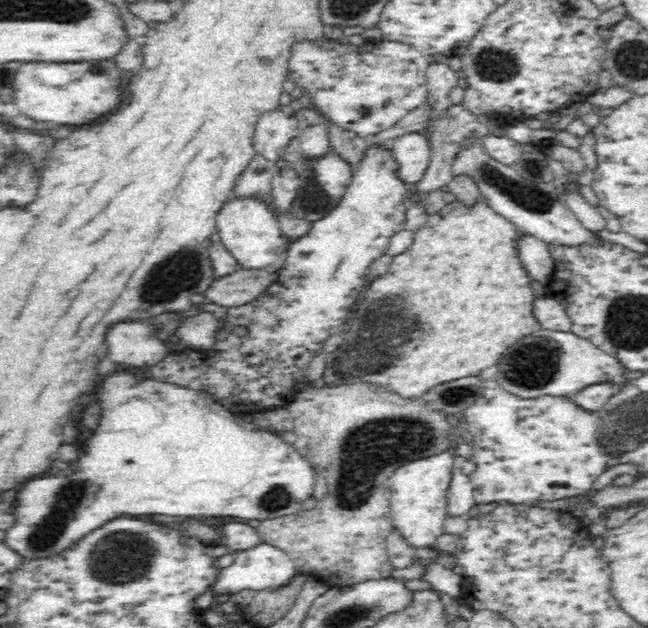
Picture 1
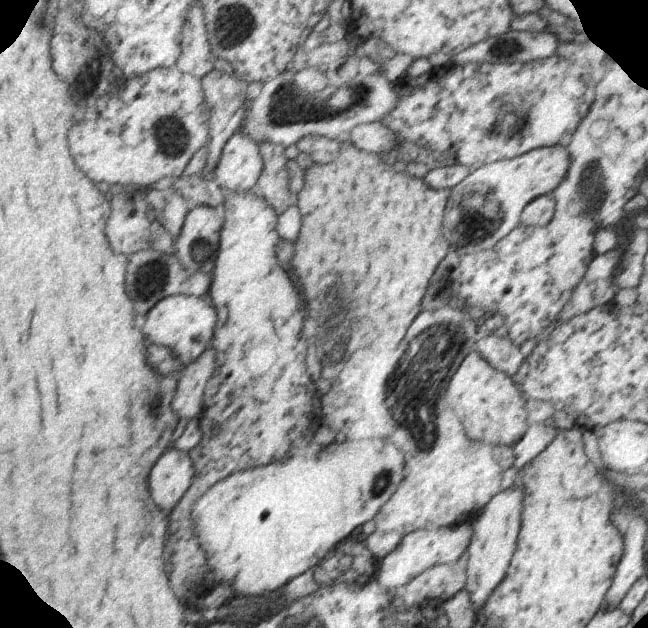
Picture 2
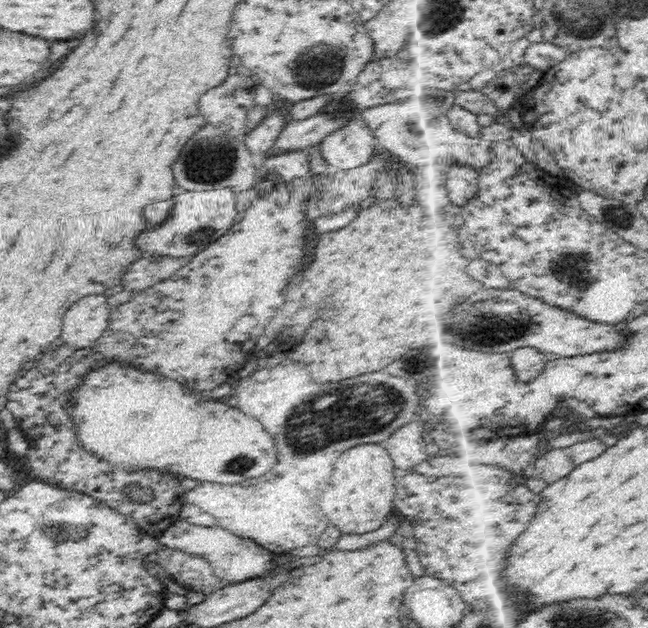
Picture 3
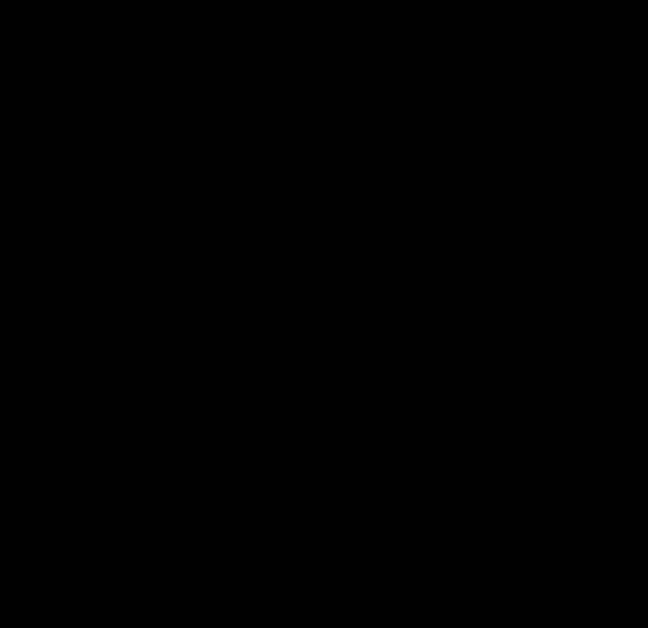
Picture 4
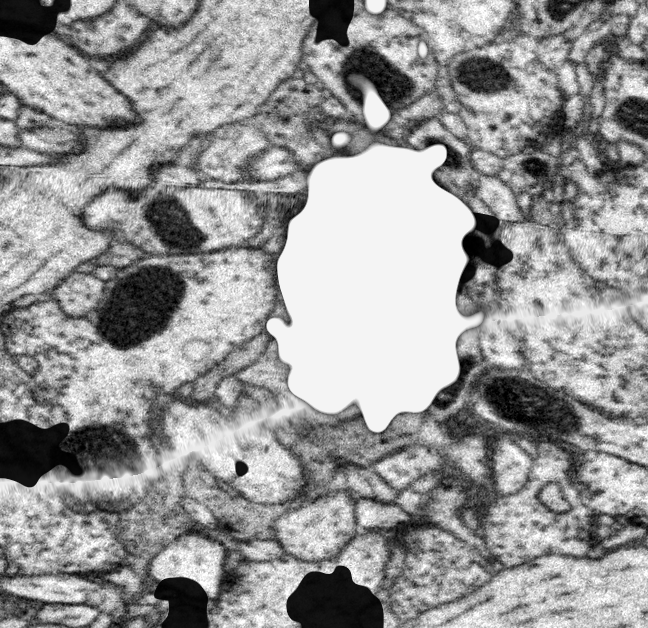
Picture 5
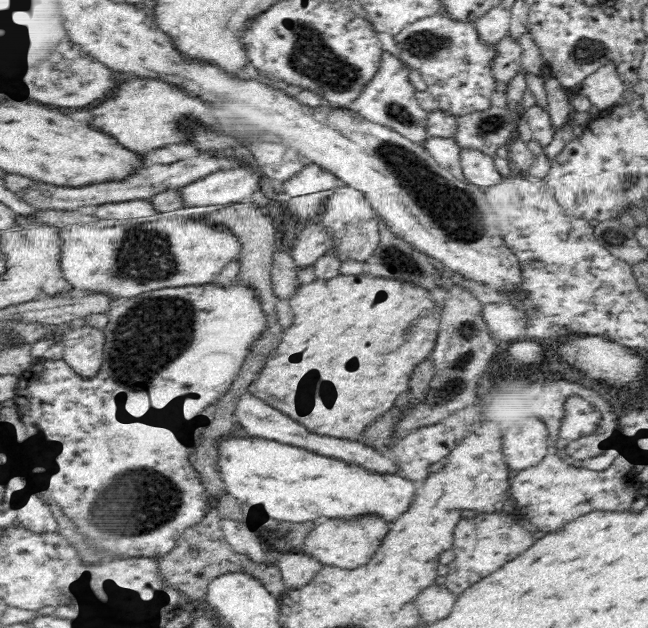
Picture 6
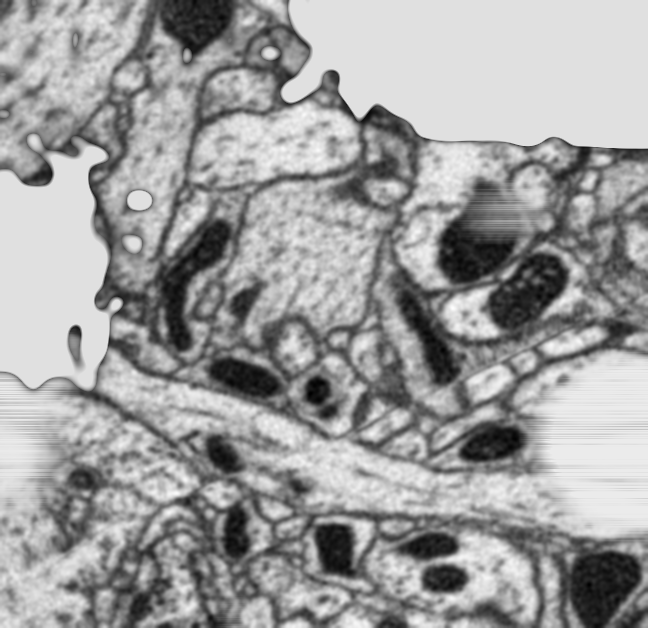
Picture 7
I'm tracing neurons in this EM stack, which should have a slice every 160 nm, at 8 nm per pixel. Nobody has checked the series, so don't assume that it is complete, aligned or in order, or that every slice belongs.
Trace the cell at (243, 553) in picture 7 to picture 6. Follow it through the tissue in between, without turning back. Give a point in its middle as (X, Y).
(487, 131)

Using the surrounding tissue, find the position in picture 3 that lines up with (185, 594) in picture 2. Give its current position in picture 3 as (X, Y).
(16, 412)

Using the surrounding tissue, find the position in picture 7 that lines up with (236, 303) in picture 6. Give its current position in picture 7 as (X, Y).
(411, 297)

